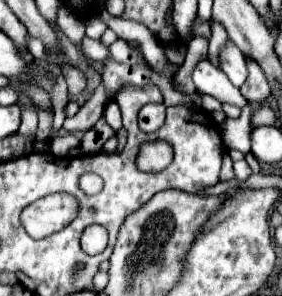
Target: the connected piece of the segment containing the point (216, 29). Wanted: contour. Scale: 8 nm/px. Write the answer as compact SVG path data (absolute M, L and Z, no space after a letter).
M214 17L210 19L210 53L208 53L208 59L218 67L218 61L214 59L214 55L218 55L218 47L222 47L222 43L226 43L228 35L226 35L226 29L220 21L216 21Z

